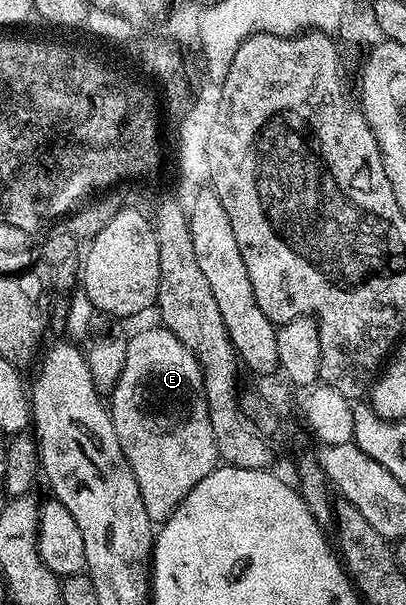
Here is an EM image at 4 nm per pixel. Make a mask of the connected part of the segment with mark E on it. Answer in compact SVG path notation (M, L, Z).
M163 326L136 333L131 340L125 341L125 346L123 370L108 396L110 417L116 438L120 438L120 446L128 458L128 466L132 466L132 474L136 474L136 486L140 486L144 510L148 510L150 520L161 522L171 516L196 482L208 478L208 474L220 464L212 422L209 421L202 368L188 346Z

